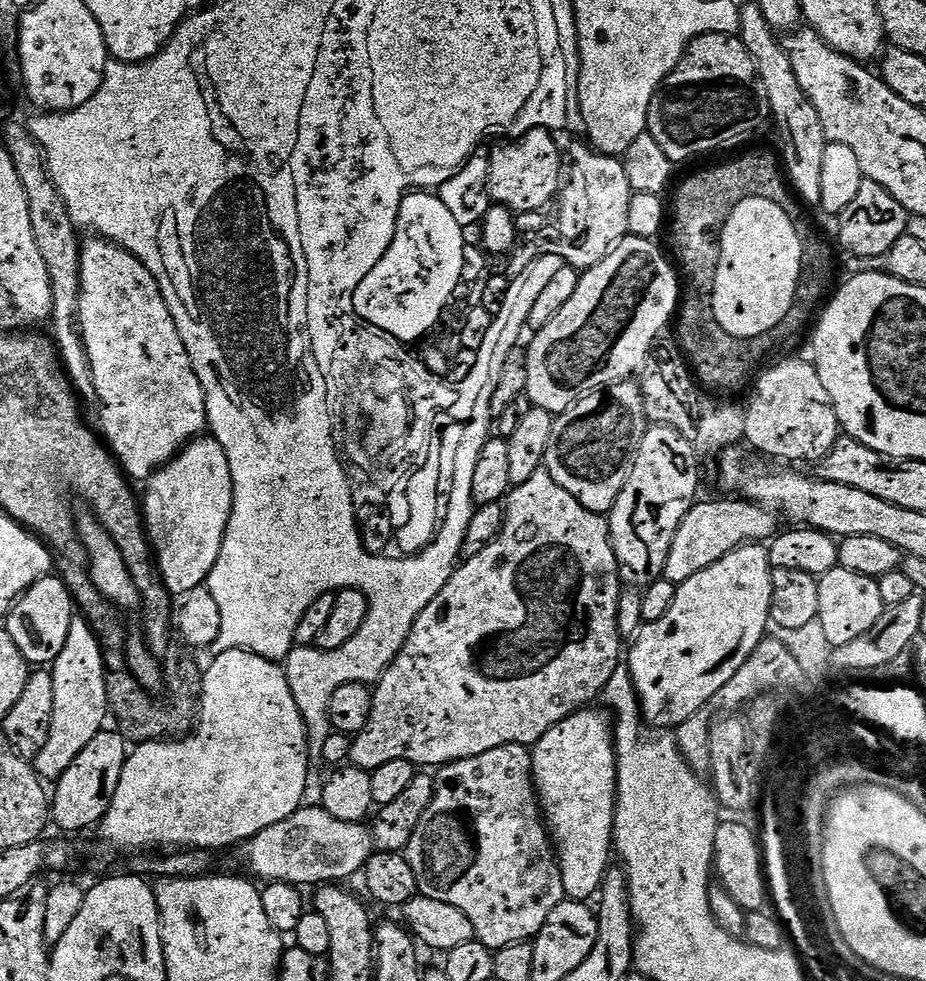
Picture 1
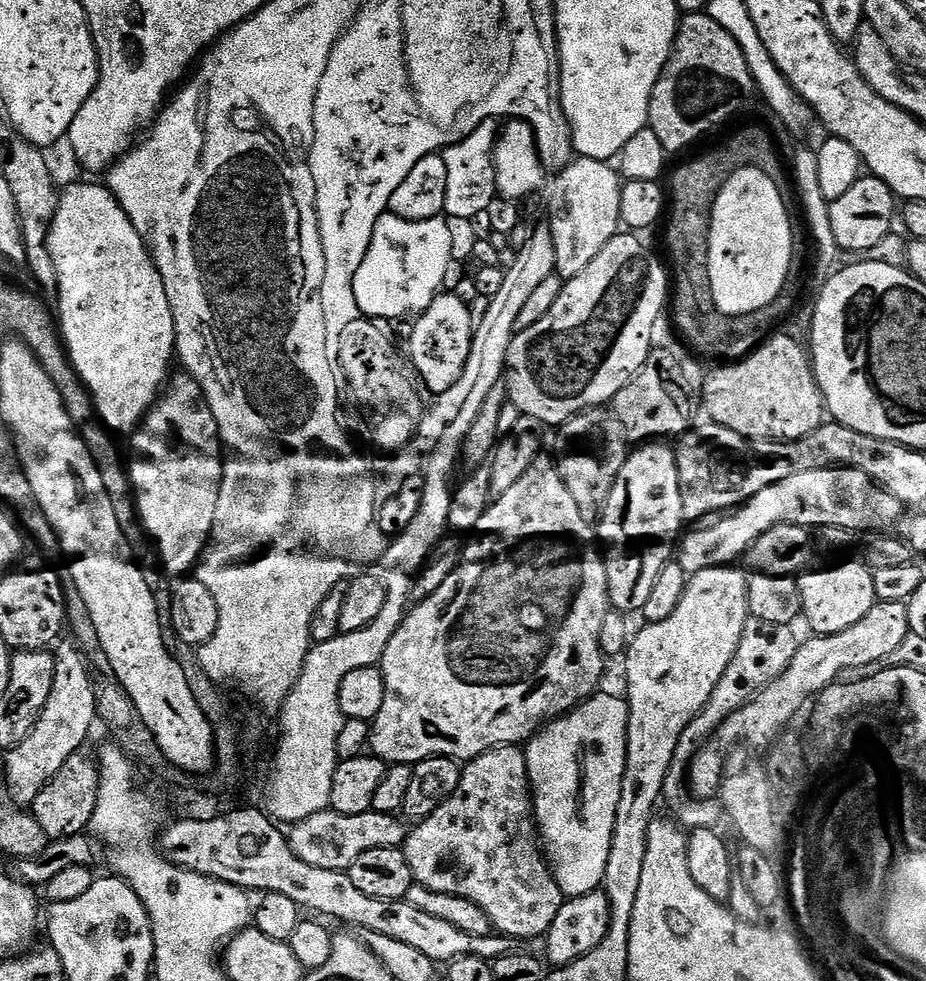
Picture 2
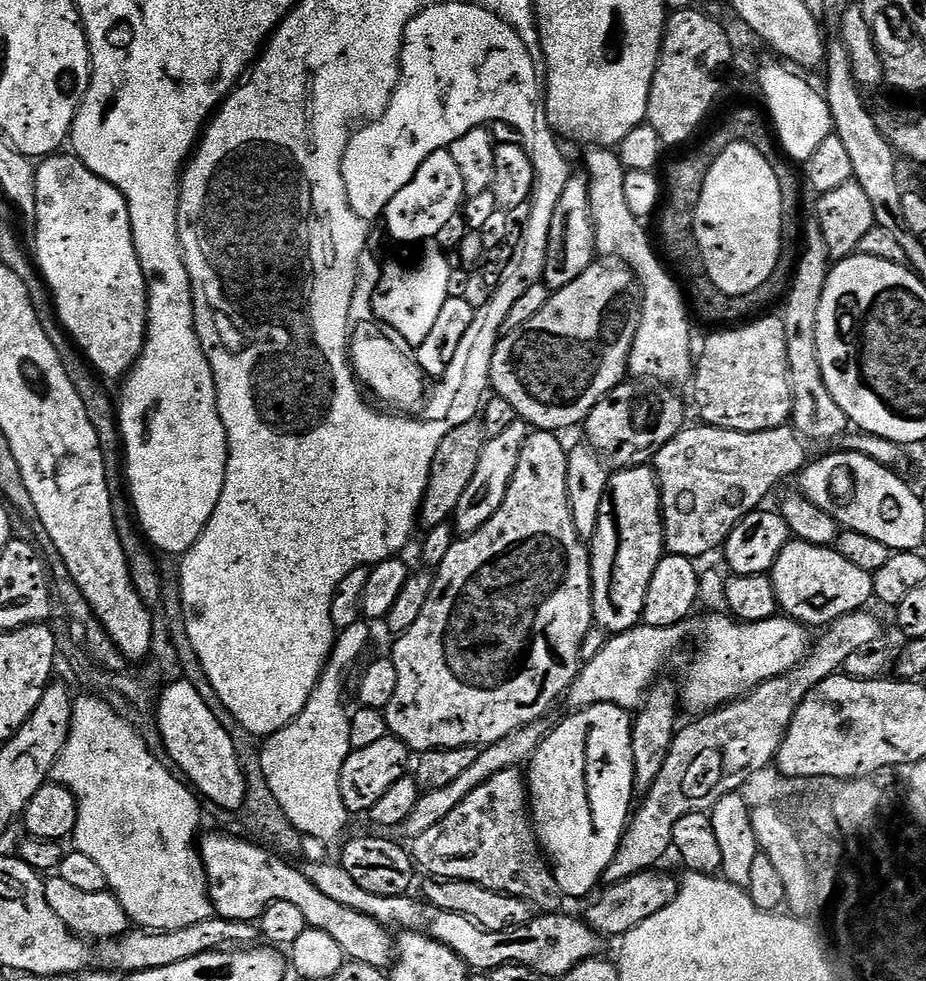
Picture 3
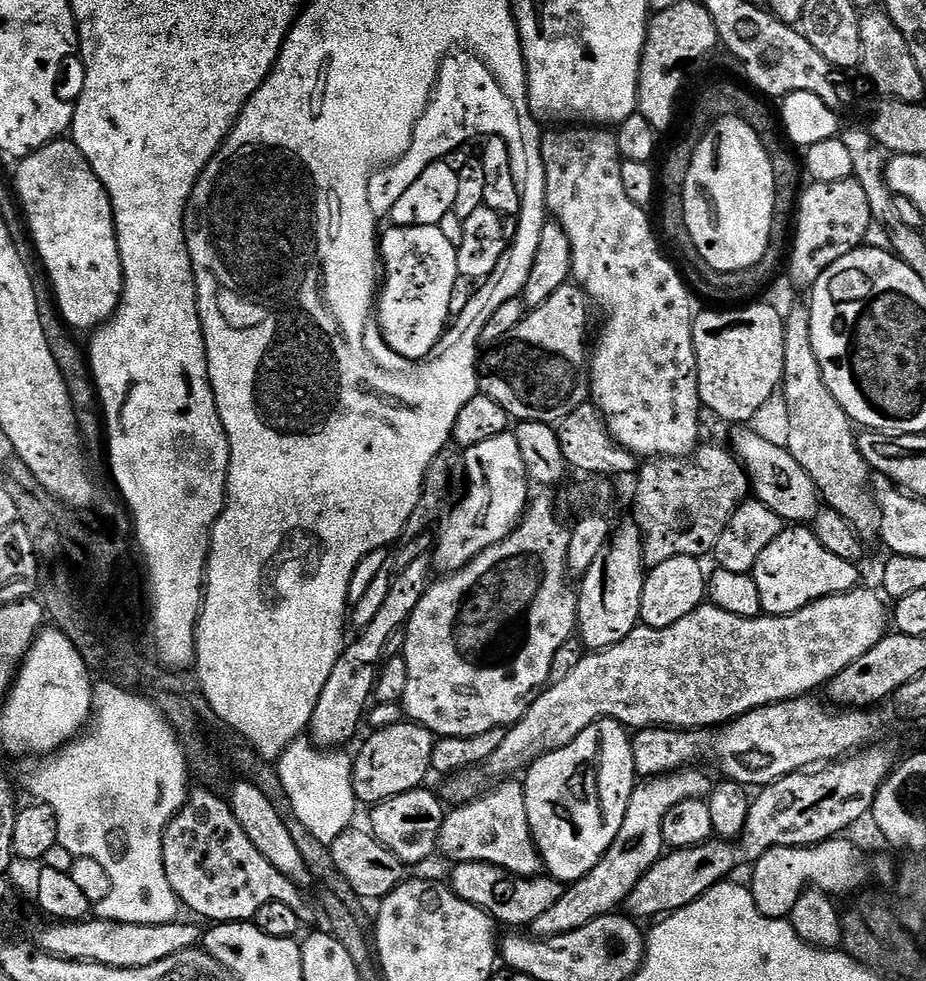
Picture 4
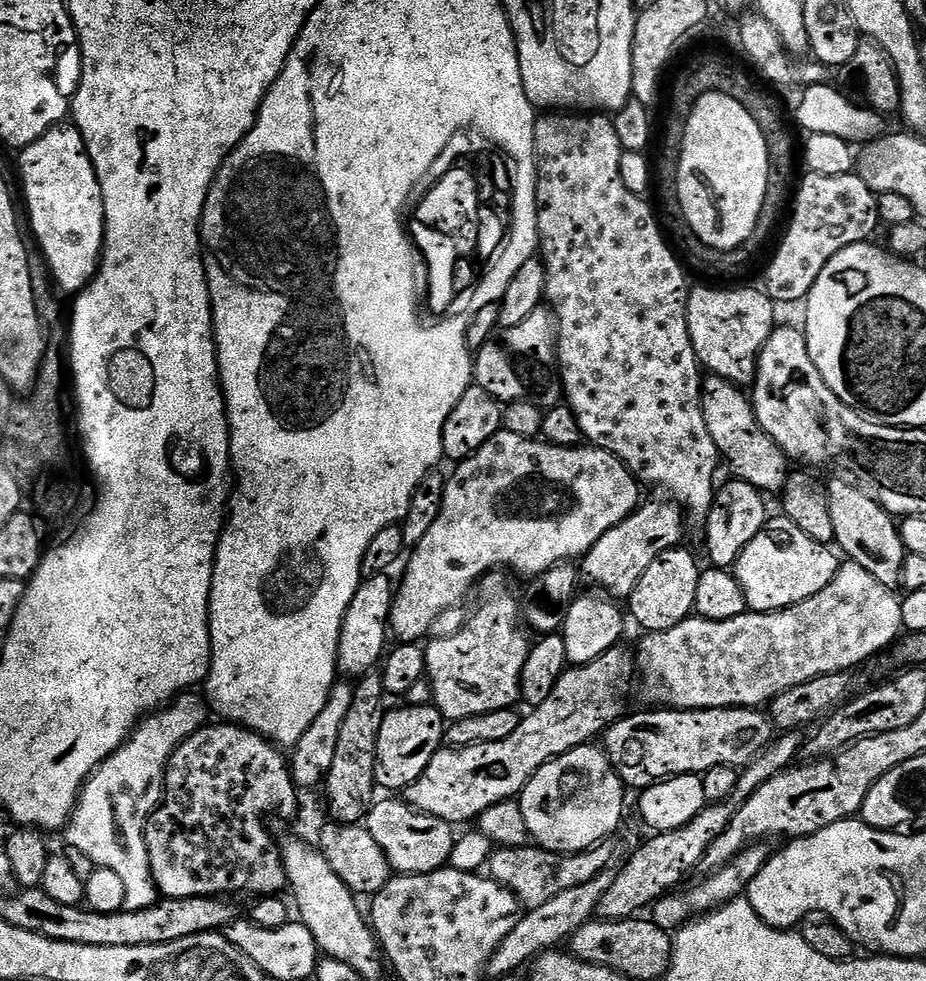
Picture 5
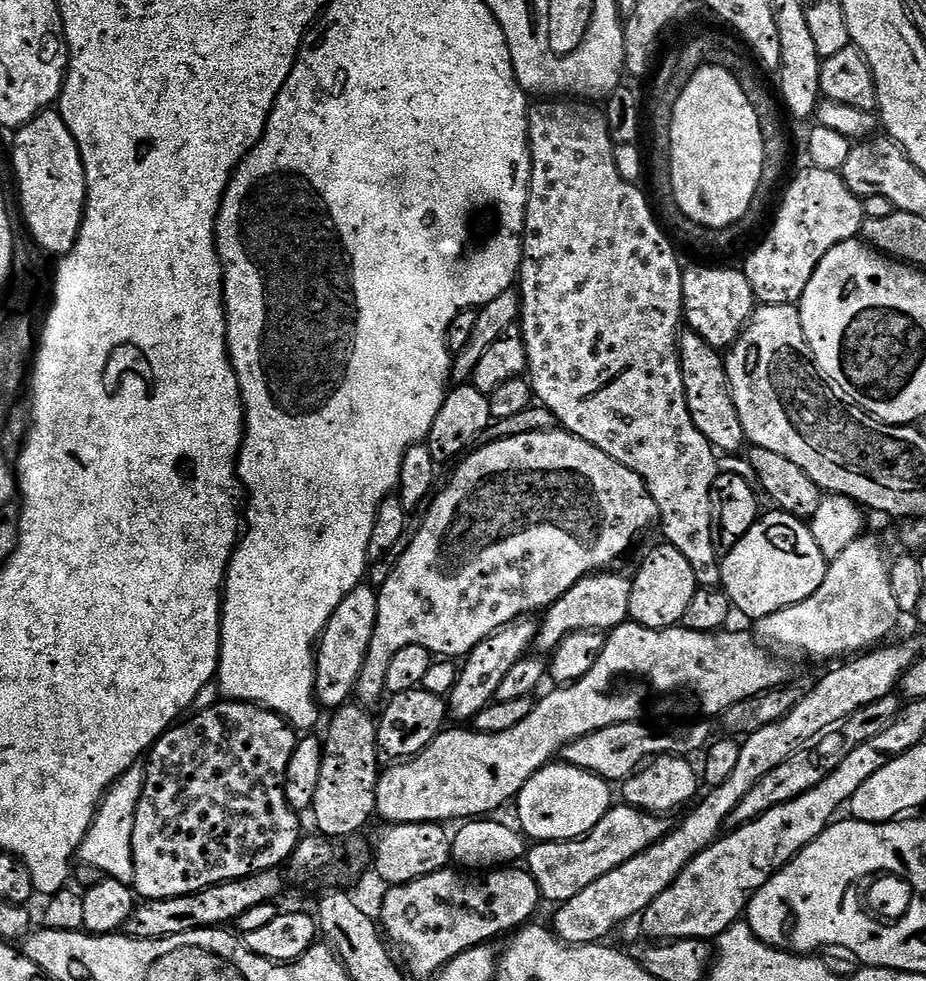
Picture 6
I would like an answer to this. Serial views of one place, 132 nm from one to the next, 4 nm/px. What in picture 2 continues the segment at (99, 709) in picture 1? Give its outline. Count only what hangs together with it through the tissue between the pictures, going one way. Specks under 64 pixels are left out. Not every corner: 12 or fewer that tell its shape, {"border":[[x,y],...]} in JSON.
{"border":[[75,643],[55,649],[34,730],[5,755],[16,806],[32,805],[98,720]]}

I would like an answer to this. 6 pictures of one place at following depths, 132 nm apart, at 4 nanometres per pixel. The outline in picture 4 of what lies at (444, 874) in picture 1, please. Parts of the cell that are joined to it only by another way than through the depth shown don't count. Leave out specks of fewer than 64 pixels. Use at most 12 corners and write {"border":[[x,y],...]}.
{"border":[[523,783],[445,815],[439,855],[539,876]]}

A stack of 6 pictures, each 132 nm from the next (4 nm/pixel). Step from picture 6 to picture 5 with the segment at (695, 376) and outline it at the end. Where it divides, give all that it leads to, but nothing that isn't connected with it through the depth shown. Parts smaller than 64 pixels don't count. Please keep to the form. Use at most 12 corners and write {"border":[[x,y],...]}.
{"border":[[708,374],[700,405],[721,461],[765,494],[789,478],[787,454],[751,399]]}

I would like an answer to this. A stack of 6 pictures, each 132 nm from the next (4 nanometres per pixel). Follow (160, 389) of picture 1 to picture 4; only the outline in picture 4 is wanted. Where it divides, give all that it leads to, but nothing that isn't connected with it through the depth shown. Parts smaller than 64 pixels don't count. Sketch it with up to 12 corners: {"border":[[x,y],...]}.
{"border":[[68,138],[14,192],[69,329],[124,293],[108,191]]}

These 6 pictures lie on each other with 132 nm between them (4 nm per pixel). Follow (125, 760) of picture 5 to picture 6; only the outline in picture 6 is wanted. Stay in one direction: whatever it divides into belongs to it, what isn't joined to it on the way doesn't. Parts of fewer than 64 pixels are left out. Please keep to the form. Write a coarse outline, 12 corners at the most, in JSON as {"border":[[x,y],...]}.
{"border":[[144,768],[104,793],[79,863],[109,880],[134,878],[132,835]]}

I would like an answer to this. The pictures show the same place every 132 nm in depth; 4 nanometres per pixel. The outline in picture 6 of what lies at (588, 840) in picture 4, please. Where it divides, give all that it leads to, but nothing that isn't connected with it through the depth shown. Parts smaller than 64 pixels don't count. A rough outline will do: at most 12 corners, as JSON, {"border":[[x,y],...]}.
{"border":[[565,762],[514,801],[532,842],[577,840],[613,807],[609,781]]}

